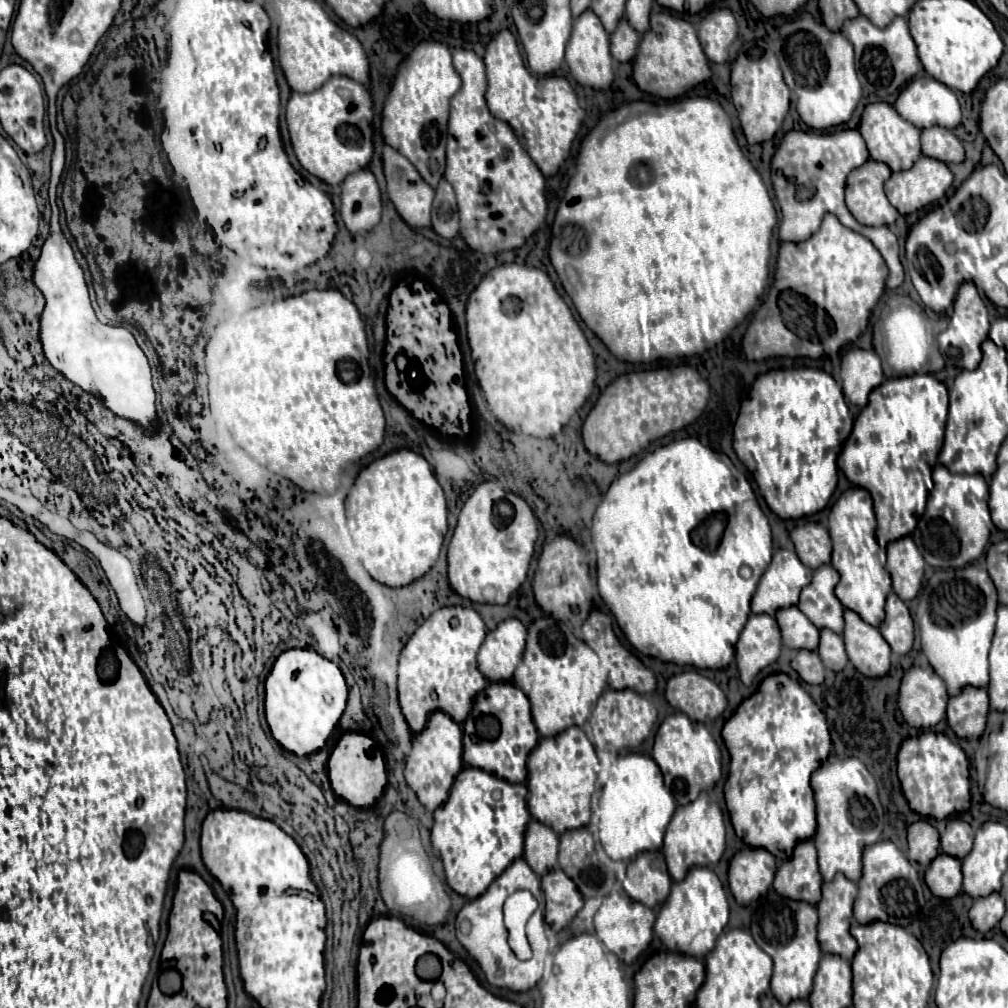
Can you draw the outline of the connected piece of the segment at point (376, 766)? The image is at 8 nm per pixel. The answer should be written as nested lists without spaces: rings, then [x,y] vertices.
[[[349,731],[341,735],[327,759],[327,773],[335,795],[353,807],[369,807],[377,797],[381,797],[387,785],[387,771],[381,749],[371,737],[361,733]]]

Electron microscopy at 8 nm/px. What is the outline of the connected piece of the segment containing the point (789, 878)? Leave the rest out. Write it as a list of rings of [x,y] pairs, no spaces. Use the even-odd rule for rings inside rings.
[[[803,839],[793,849],[793,857],[777,869],[773,887],[783,897],[815,905],[821,899],[821,885],[823,879],[817,867],[815,845],[813,841]]]

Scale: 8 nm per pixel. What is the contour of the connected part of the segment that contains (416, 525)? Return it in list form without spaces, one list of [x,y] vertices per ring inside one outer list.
[[[411,449],[393,451],[363,467],[345,499],[345,515],[363,567],[389,587],[423,577],[435,565],[447,533],[445,493],[425,457]]]

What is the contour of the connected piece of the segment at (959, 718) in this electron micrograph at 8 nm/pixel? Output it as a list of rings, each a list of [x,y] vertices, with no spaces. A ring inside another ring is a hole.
[[[963,687],[957,697],[949,697],[947,721],[957,737],[977,741],[983,735],[985,719],[989,713],[987,689]]]

